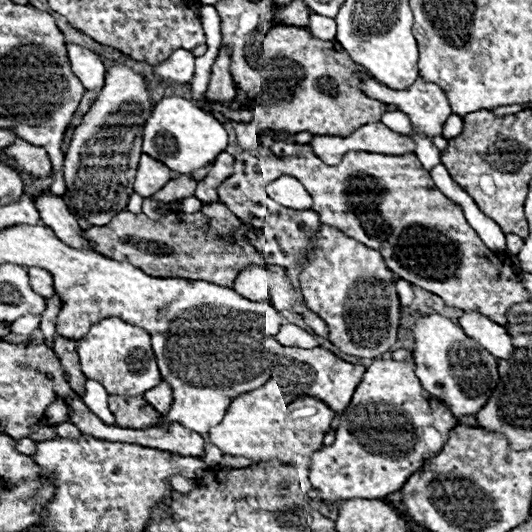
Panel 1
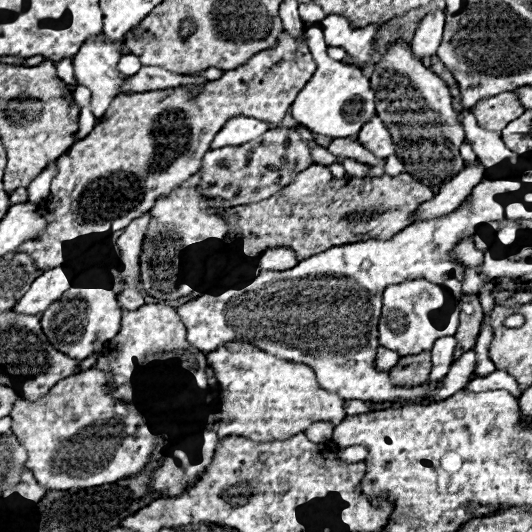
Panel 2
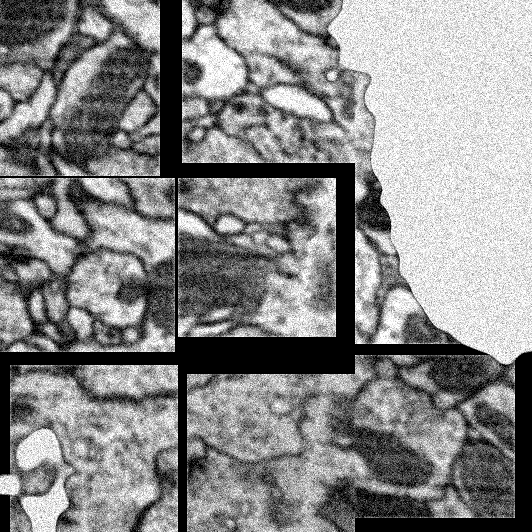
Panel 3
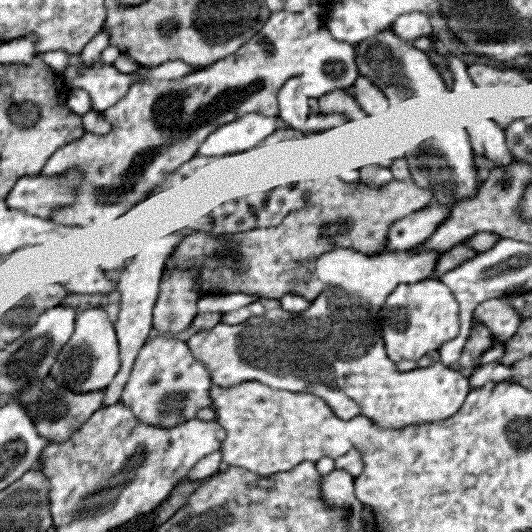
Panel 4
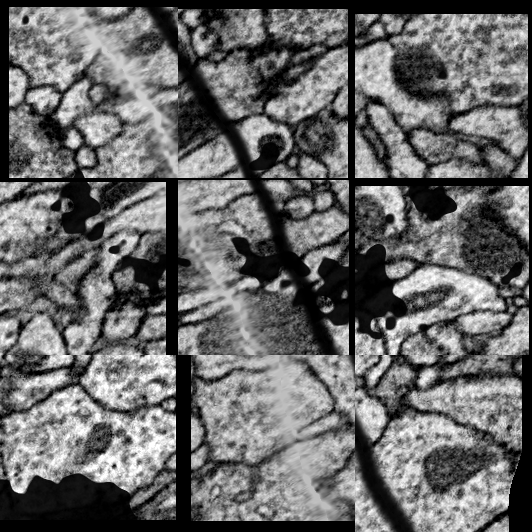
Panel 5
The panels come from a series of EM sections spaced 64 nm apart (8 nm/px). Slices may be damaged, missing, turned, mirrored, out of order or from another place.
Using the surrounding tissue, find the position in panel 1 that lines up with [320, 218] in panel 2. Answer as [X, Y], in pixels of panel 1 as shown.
[210, 250]

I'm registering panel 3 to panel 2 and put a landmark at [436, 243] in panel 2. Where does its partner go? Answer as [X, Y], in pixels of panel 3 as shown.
[90, 215]

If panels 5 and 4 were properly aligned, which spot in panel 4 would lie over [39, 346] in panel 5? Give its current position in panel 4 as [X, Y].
[90, 344]

